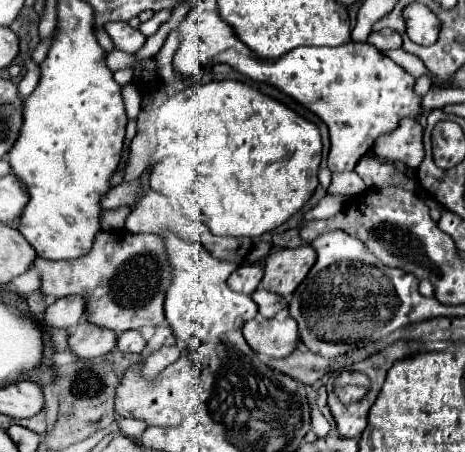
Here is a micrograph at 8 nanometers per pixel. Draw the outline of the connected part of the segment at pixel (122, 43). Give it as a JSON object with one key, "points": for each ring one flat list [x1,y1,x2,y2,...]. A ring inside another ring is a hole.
{"points":[[106,22,104,30,110,34,114,46,128,54,134,54,146,42,146,36,138,28,132,28,128,22]]}

